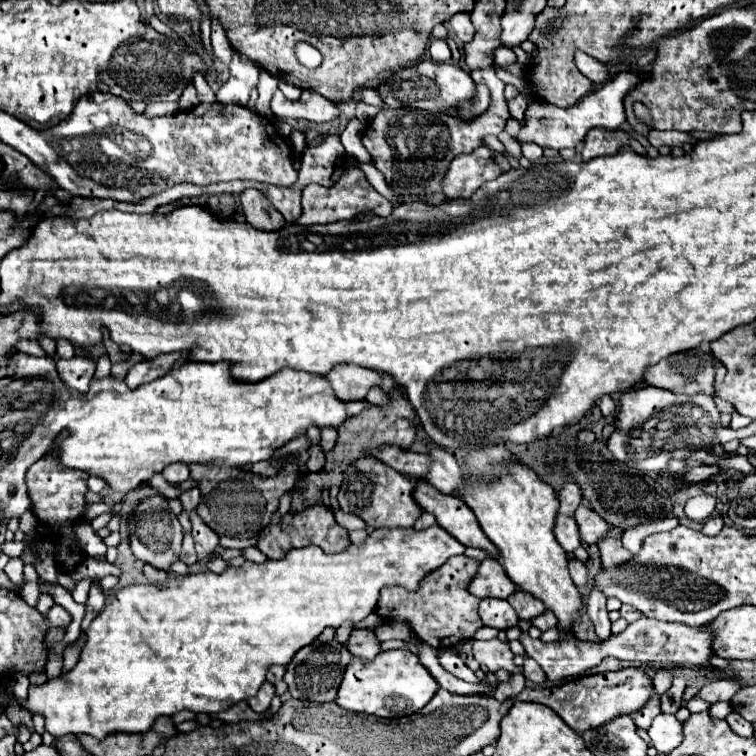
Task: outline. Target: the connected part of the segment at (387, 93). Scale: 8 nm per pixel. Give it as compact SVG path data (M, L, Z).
M422 61L414 67L402 69L392 77L392 81L380 85L378 89L388 107L396 107L398 101L404 107L416 107L430 113L446 113L452 117L460 115L458 107L460 101L474 101L478 97L476 83L472 81L468 71L450 63L434 63L434 61Z

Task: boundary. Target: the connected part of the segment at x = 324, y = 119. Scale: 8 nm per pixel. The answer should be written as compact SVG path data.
M276 91L272 97L270 107L278 119L308 119L314 123L328 123L340 115L338 105L316 95L316 91L302 91L298 101L290 101Z

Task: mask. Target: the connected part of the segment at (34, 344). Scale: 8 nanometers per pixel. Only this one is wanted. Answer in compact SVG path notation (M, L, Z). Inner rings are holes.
M20 341L16 345L16 350L22 351L22 353L28 353L28 355L34 355L34 357L44 357L46 355L38 341Z

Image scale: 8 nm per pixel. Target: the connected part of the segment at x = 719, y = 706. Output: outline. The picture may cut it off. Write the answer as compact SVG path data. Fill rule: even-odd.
M718 702L709 708L710 716L715 719L725 719L733 711L729 702Z

